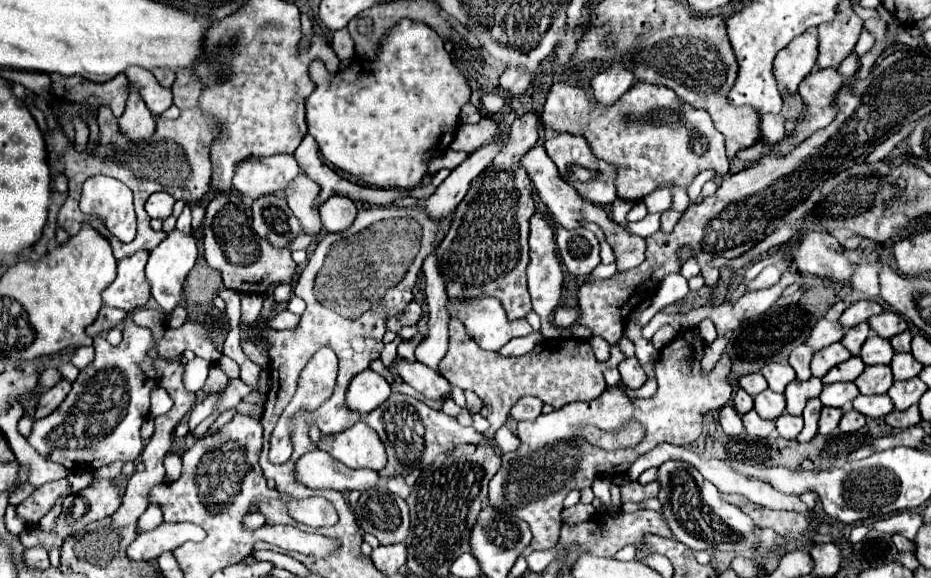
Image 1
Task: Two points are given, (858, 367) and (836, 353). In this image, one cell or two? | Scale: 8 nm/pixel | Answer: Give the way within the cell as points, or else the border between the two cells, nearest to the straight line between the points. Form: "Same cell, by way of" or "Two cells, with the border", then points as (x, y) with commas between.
Two cells, with the border (821, 378), (824, 378), (824, 375), (832, 367), (848, 361), (853, 356)

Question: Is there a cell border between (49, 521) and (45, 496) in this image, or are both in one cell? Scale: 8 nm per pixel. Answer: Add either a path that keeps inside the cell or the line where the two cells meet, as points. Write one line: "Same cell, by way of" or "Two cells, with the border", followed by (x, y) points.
Two cells, with the border (36, 527), (41, 518), (46, 516), (46, 513), (49, 513), (49, 510), (57, 503), (57, 500), (63, 494), (68, 494)

